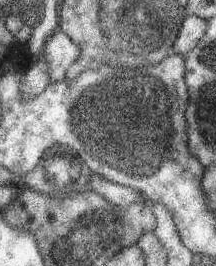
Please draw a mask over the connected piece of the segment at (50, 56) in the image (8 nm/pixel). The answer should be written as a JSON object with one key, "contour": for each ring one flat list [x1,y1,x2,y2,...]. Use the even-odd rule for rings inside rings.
{"contour":[[62,31,48,37,42,49,44,49,44,59,48,63,50,83,56,83,56,81,64,79,66,69,70,69,74,65,74,61,78,59,78,55,80,55,78,45]]}

